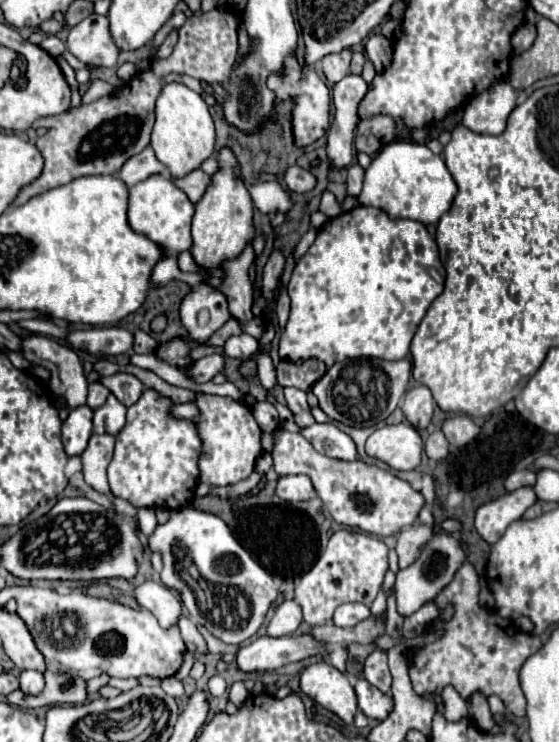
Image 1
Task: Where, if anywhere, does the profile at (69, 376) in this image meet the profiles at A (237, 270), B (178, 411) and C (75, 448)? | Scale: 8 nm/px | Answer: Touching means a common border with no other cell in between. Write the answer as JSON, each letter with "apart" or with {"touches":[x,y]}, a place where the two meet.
{"A":"apart","B":"apart","C":{"touches":[77,406]}}

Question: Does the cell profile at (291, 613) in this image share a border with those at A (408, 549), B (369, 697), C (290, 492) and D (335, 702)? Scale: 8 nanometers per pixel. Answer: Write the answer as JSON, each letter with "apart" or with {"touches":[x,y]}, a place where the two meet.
{"A":"apart","B":"apart","C":"apart","D":"apart"}

